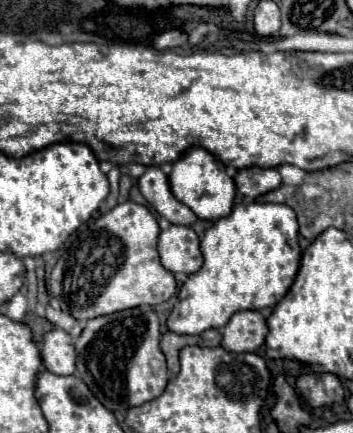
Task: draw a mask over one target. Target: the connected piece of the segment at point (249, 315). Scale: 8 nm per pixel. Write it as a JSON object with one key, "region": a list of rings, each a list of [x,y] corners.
{"region":[[[259,311],[235,313],[223,329],[223,349],[233,353],[257,351],[267,337],[267,323]]]}

